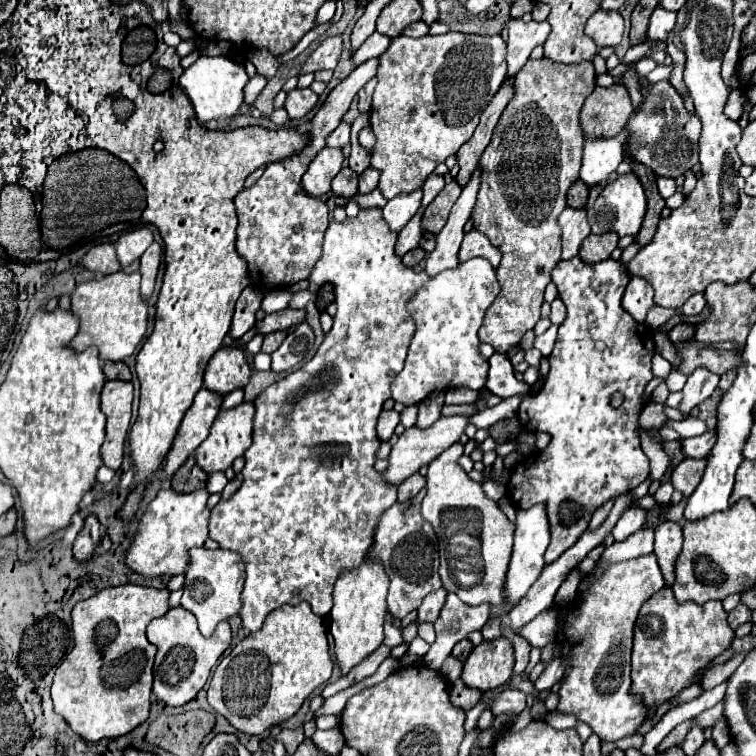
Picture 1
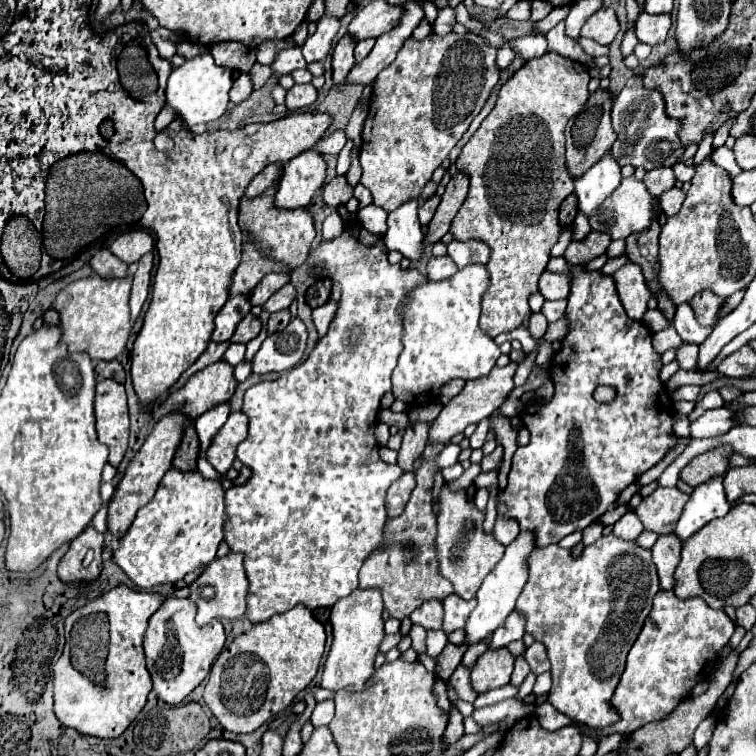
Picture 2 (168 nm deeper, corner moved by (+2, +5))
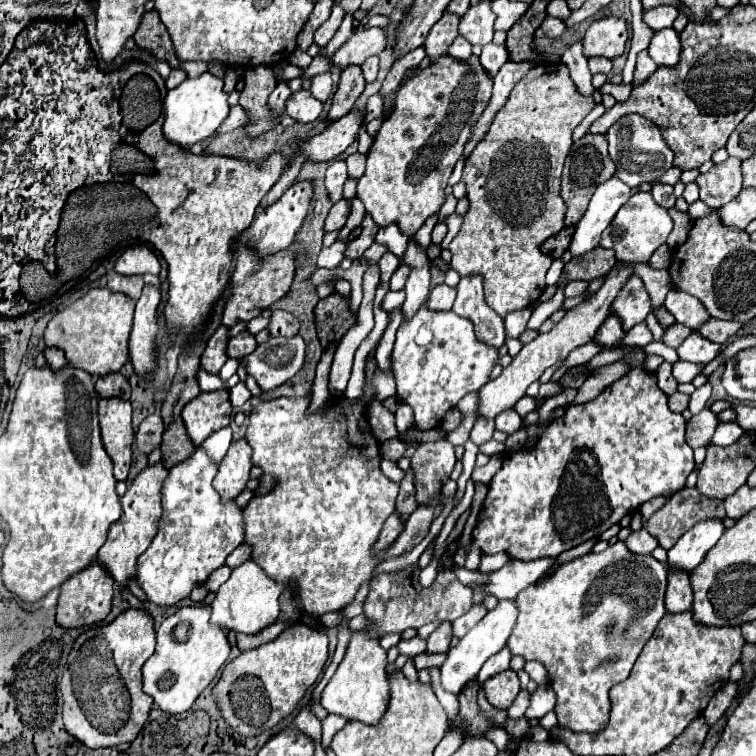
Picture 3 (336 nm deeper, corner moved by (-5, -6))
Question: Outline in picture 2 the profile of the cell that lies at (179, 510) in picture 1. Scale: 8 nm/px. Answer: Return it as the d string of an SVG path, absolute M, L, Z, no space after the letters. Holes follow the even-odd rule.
M171 468L159 482L155 498L137 512L113 560L143 590L167 582L175 584L215 558L225 522L225 490L221 482L203 478L197 470L181 472Z

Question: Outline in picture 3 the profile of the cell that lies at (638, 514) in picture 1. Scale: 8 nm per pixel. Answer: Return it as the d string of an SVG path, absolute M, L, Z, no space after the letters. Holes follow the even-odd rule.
M646 529L630 533L624 543L632 553L640 553L640 555L650 555L658 547L658 541Z

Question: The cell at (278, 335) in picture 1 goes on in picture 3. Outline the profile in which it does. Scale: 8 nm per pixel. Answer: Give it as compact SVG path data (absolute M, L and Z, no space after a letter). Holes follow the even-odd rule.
M276 309L276 311L272 311L268 329L270 329L272 337L294 337L299 332L300 323L292 313L288 313L284 309Z

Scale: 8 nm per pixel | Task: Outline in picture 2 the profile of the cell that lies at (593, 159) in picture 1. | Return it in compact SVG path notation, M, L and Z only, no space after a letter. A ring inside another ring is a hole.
M611 154L593 164L581 178L575 180L579 212L589 216L599 204L621 184L621 168Z

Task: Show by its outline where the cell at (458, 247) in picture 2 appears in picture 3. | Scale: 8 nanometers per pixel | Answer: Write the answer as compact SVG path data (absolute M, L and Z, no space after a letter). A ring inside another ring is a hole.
M480 275L460 277L454 311L474 323L476 335L480 341L484 341L492 347L504 345L504 339L506 339L504 321L486 305Z

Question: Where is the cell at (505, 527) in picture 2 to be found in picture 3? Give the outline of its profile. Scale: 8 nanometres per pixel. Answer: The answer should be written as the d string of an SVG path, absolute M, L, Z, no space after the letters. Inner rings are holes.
M618 541L616 545L610 545L608 549L604 549L602 553L588 553L584 557L578 557L574 561L568 561L568 563L562 563L554 573L546 575L546 577L540 577L536 583L528 585L524 591L518 593L516 597L516 605L518 605L518 621L514 625L514 631L508 639L508 647L512 651L512 655L522 655L526 661L532 661L532 659L538 659L550 673L550 685L556 693L556 707L554 707L554 713L558 715L558 725L560 727L568 727L570 731L582 731L582 733L600 733L606 725L608 725L608 715L610 715L610 689L616 685L616 683L622 683L630 677L630 669L634 667L638 655L642 653L642 647L646 645L646 641L650 639L652 631L656 629L658 621L664 617L666 613L666 607L664 607L664 591L666 591L666 577L668 577L668 571L666 571L666 565L656 561L652 555L634 555L632 551L626 549L626 545L622 541Z

